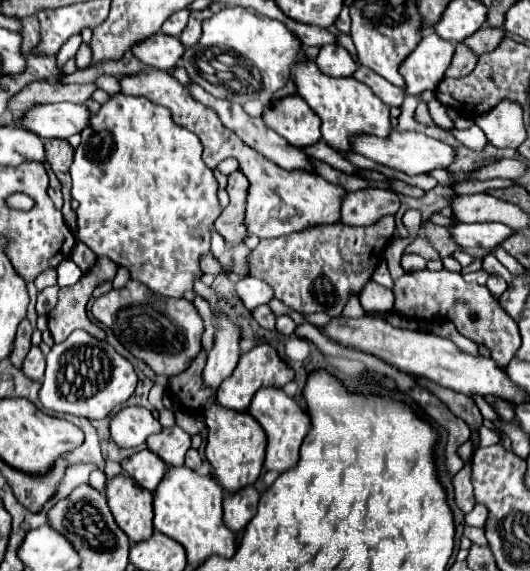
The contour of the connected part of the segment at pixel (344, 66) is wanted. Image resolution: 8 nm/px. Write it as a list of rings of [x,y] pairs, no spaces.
[[[327,44],[319,50],[319,56],[315,58],[317,68],[333,78],[347,78],[357,70],[357,64],[353,62],[351,54],[339,46],[339,44]]]

